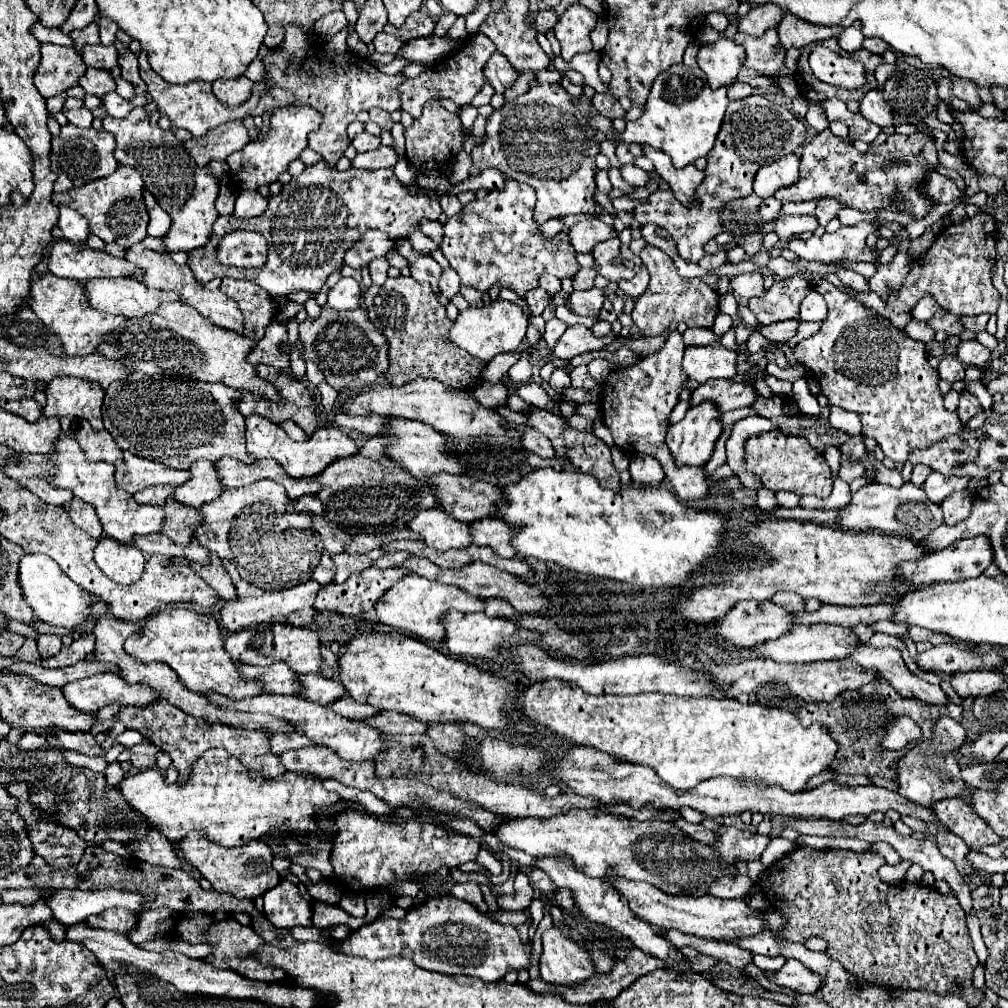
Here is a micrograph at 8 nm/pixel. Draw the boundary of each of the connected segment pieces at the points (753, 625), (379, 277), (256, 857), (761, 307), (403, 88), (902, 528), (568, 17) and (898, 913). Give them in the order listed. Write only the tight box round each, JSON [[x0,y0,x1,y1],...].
[[718,602,794,648],[368,256,390,284],[182,832,280,898],[748,276,810,324],[398,34,496,118],[840,482,942,542],[554,4,596,62],[758,846,984,1004]]

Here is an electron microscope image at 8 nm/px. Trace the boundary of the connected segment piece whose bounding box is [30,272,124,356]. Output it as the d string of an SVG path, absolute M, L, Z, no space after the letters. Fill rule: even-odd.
M48 272L40 280L32 282L30 288L32 288L30 290L30 308L62 340L64 350L72 356L94 354L98 344L106 342L106 336L124 322L122 316L112 316L112 314L94 310L84 296L84 284L78 280L64 280L64 278L54 276L52 272Z

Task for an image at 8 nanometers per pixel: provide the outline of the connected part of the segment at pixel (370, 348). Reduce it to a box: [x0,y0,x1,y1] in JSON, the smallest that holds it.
[300,304,386,392]

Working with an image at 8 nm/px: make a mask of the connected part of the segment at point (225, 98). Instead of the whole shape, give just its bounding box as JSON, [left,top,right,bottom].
[212,76,252,106]

